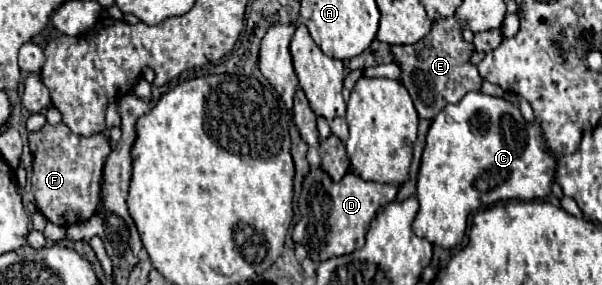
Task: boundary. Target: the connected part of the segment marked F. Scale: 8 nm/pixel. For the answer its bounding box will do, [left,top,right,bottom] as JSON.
[28,122,110,226]

